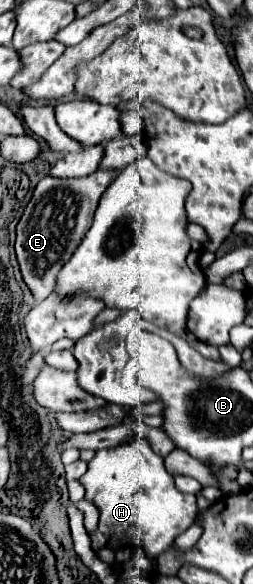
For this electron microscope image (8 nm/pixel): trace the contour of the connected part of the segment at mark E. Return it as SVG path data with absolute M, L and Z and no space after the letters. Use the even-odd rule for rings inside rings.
M96 171L94 175L80 179L54 179L44 177L26 205L22 219L16 227L16 259L22 271L22 279L34 295L36 303L46 299L54 291L56 275L64 265L64 259L70 259L74 249L84 239L86 231L92 225L92 217L98 205L100 195L112 183L116 171Z

